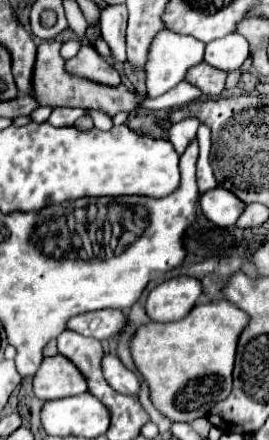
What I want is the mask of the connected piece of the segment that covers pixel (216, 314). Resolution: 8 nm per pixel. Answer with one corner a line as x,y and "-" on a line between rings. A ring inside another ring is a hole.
229,300
197,304
185,322
139,326
129,340
129,348
137,372
149,386
153,406
171,422
193,422
207,416
209,408
231,392
235,346
245,326
247,314

